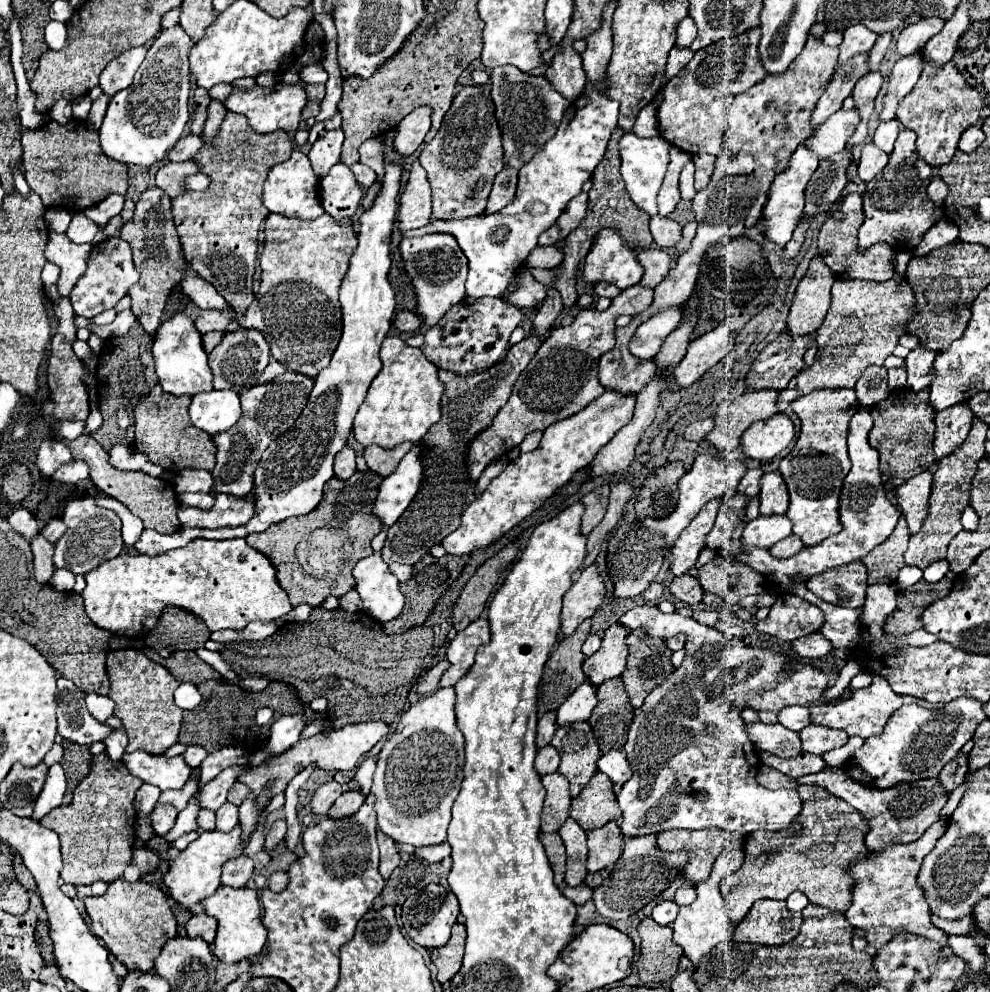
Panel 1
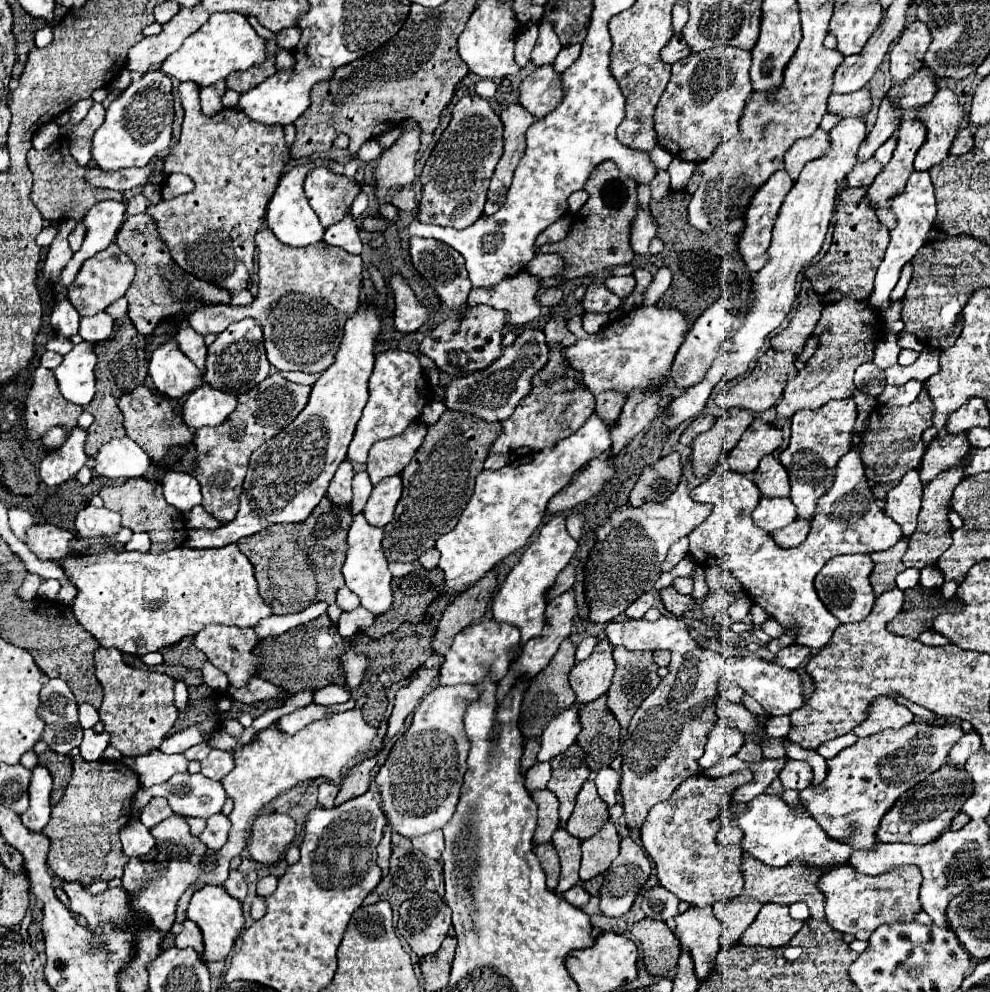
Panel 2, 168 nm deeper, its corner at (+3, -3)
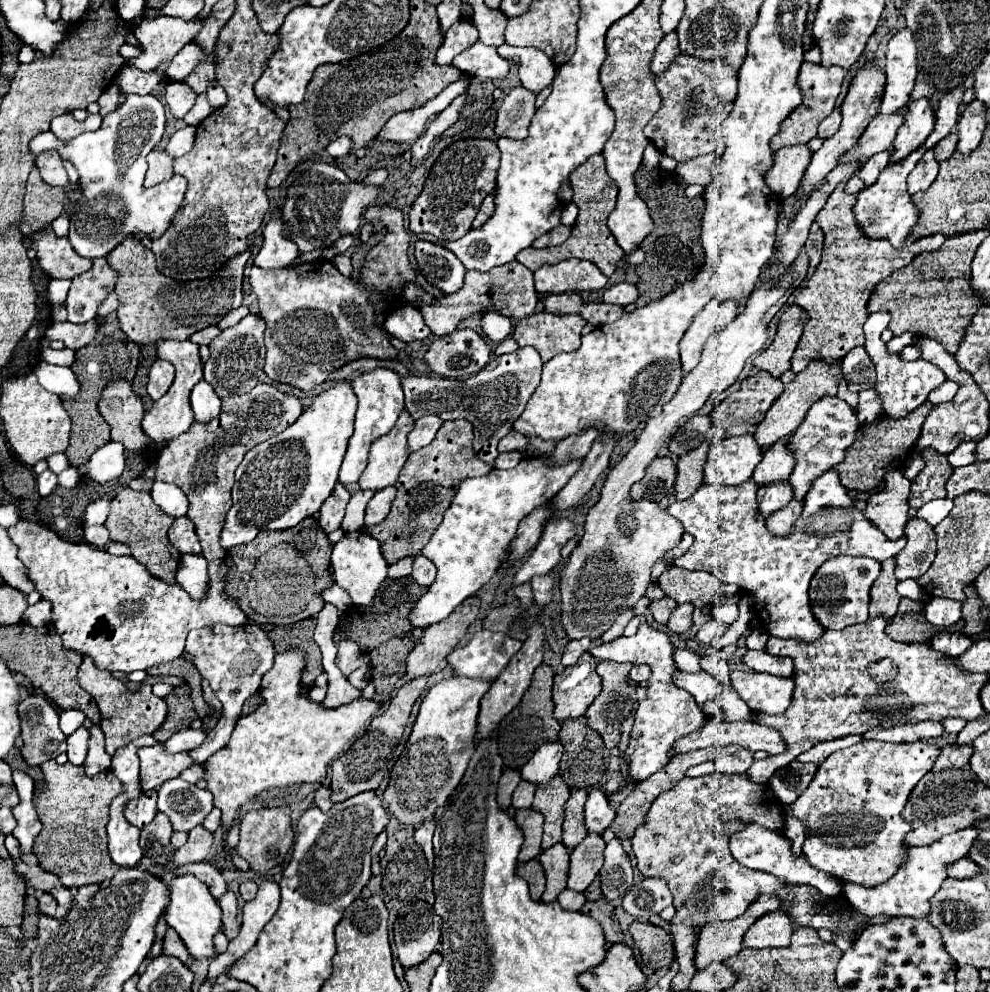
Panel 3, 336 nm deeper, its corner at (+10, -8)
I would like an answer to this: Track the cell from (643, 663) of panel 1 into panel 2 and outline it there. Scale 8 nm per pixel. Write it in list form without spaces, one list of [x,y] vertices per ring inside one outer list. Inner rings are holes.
[[[617,646],[615,652],[613,652],[613,658],[615,658],[615,664],[617,664],[617,670],[613,674],[613,684],[607,692],[609,700],[609,708],[611,712],[617,716],[621,728],[627,728],[637,706],[657,688],[657,684],[661,682],[661,678],[657,676],[657,670],[659,666],[655,664],[653,660],[653,652],[651,650],[627,650],[623,646]]]

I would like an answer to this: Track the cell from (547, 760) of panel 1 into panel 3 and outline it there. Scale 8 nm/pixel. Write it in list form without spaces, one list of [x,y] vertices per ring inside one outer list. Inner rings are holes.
[[[520,781],[520,785],[516,787],[516,791],[512,795],[512,807],[528,809],[534,801],[534,793],[536,793],[536,785],[530,785],[528,781]]]

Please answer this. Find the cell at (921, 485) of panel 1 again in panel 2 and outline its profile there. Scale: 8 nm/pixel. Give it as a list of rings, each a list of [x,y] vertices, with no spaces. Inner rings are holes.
[[[919,470],[907,472],[885,498],[885,514],[901,526],[903,536],[911,536],[913,530],[917,528],[921,498],[923,484],[919,478]]]

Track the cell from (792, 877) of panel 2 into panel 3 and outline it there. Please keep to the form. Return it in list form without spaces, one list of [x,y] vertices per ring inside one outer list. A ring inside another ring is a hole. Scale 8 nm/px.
[[[758,897],[758,901],[754,901],[754,905],[750,905],[742,917],[706,925],[696,943],[696,967],[706,969],[712,961],[726,961],[740,953],[744,933],[750,929],[750,925],[754,925],[762,915],[780,909],[780,905],[782,903],[774,897]]]

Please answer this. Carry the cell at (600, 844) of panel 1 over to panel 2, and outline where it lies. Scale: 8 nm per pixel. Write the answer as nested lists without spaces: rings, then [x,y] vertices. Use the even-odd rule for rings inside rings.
[[[607,822],[595,836],[581,842],[583,860],[581,860],[581,880],[591,880],[597,874],[603,874],[609,864],[619,854],[619,834],[613,822]]]

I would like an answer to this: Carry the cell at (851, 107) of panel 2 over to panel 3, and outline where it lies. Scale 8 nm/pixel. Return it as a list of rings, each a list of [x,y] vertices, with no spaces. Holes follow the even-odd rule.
[[[836,107],[836,111],[820,123],[820,127],[818,127],[818,137],[820,137],[820,139],[828,139],[828,137],[832,137],[832,135],[838,131],[838,127],[840,127],[840,109]]]

